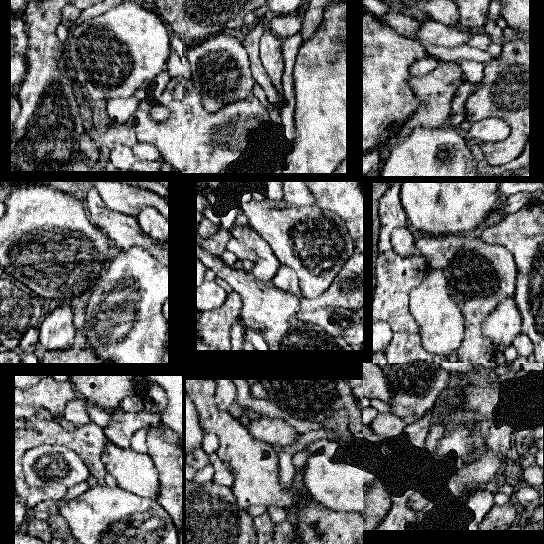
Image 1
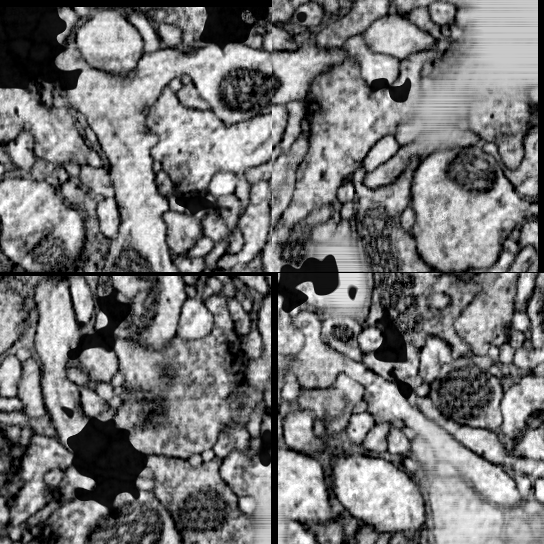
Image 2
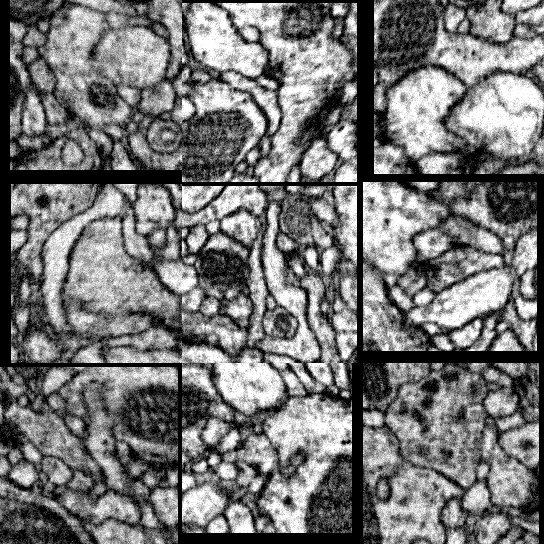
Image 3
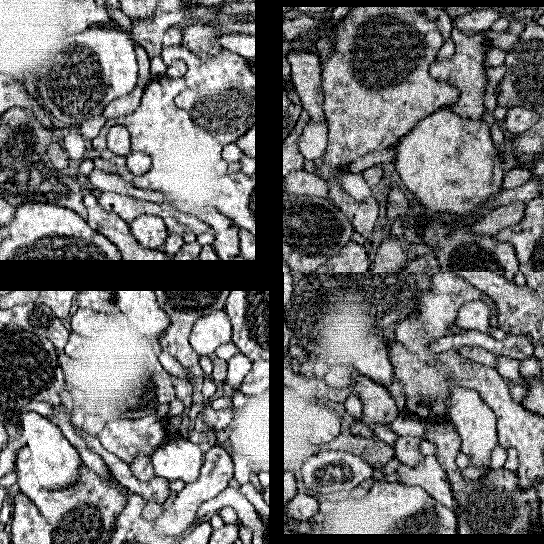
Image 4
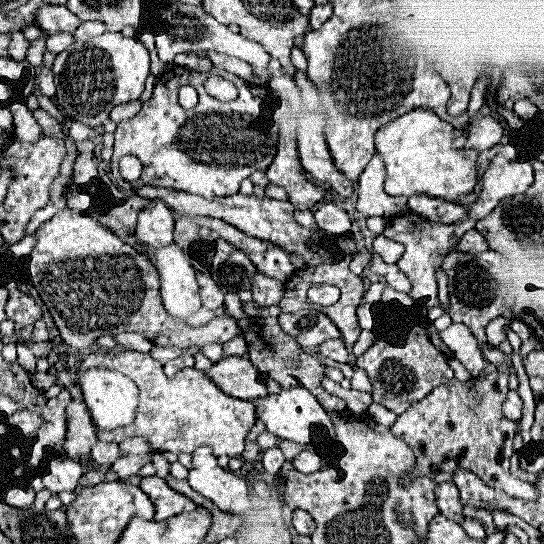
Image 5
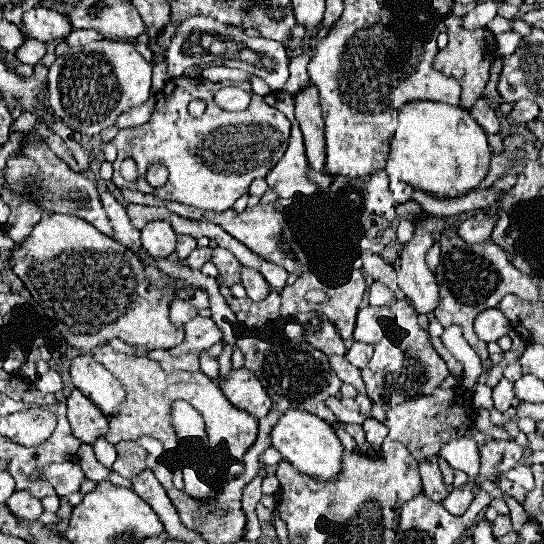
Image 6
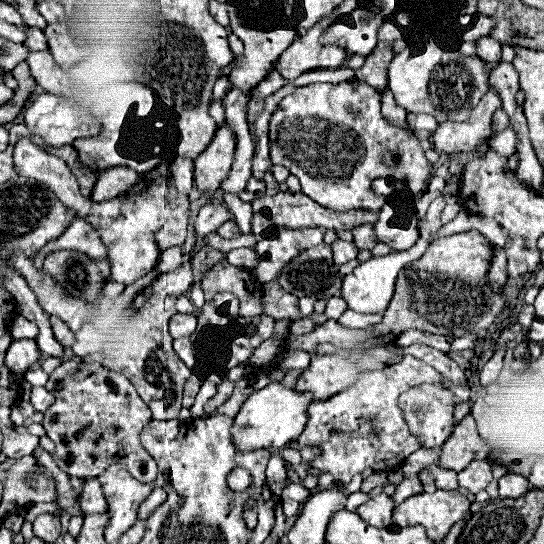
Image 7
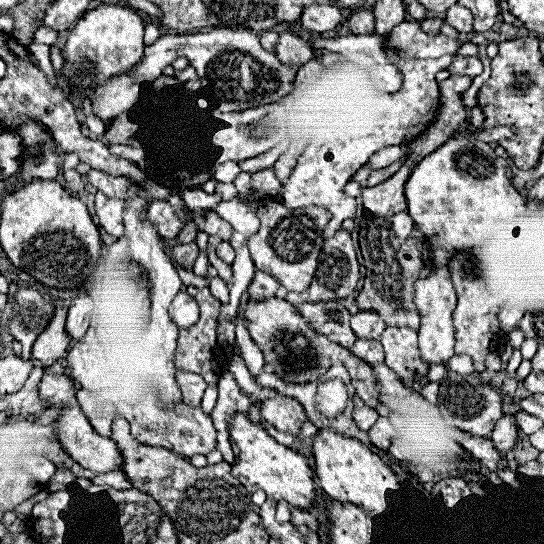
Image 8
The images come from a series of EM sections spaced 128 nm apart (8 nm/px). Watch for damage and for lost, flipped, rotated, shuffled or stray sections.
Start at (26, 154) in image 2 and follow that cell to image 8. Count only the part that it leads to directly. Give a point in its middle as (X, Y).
(8, 143)

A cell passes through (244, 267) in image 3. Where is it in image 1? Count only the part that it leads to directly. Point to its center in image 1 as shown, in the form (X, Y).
(242, 252)

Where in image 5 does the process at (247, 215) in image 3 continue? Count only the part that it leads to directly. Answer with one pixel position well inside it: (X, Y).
(275, 261)

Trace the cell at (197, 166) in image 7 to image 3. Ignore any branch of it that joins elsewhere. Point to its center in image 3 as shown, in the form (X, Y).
(319, 164)

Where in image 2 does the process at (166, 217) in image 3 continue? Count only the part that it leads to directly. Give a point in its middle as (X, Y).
(184, 231)

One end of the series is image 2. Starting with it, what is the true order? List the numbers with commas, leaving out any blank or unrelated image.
2, 8, 1, 4, 6, 5, 7, 3

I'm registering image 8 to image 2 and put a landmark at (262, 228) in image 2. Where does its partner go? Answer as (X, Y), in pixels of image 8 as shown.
(252, 214)

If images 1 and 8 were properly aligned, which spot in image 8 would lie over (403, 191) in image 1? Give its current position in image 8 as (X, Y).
(400, 182)

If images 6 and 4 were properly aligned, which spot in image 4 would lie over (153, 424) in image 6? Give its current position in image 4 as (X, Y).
(441, 419)

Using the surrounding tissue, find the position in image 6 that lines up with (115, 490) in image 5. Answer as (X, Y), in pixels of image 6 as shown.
(119, 495)

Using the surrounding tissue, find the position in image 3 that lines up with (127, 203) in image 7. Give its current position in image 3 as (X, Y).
(401, 193)

